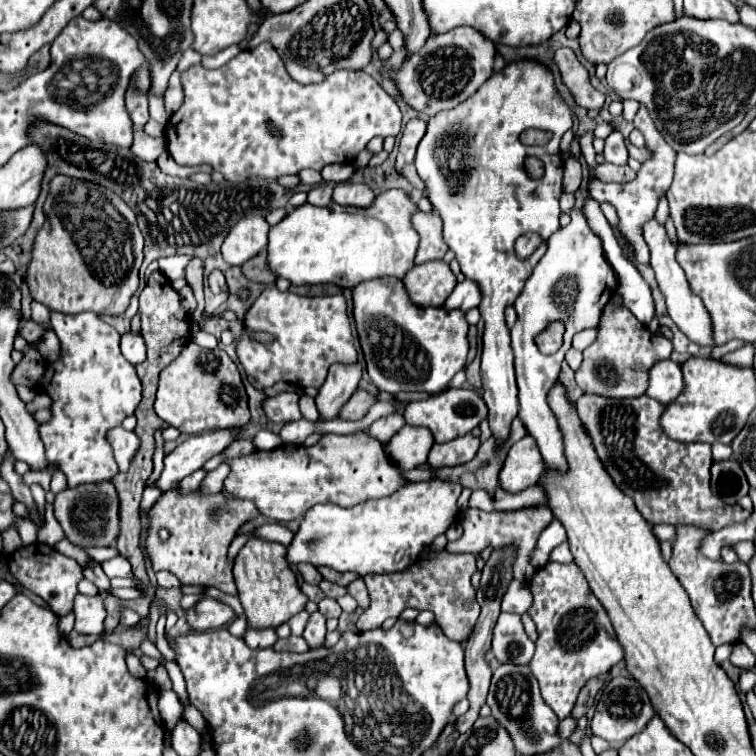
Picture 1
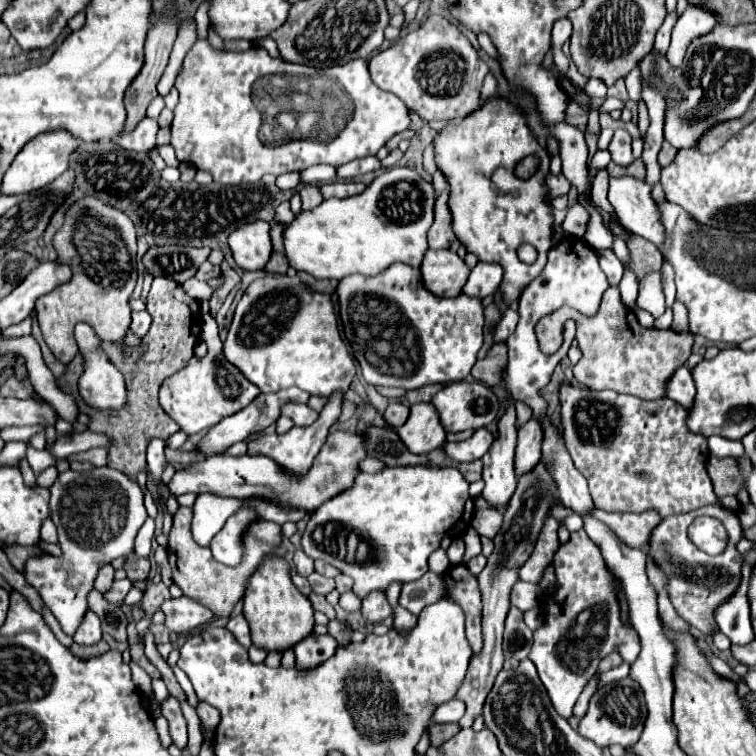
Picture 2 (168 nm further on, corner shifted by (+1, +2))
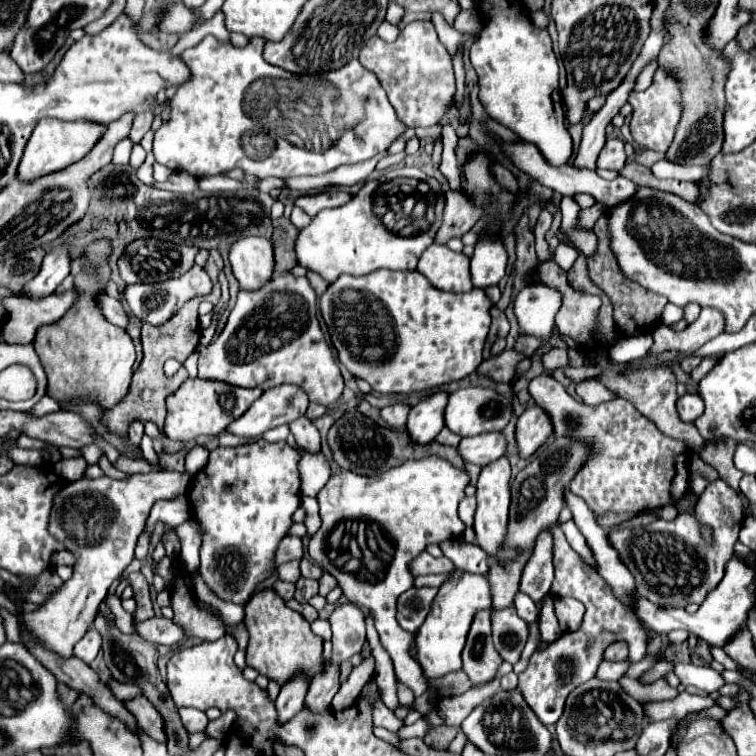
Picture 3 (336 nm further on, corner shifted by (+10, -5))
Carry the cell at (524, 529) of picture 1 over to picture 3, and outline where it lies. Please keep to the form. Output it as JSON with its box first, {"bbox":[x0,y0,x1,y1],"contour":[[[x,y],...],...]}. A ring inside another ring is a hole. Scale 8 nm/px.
{"bbox":[520,531,554,603],"contour":[[[542,531],[538,535],[534,551],[522,571],[520,591],[526,593],[528,597],[532,597],[536,603],[540,603],[550,593],[550,585],[554,579],[550,547],[552,547],[552,535],[550,535],[550,531]]]}

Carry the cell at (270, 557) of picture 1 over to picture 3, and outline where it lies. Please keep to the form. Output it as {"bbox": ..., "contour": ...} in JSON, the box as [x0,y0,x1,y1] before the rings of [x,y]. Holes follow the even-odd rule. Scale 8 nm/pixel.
{"bbox":[244,589,324,687],"contour":[[[264,589],[256,593],[250,603],[244,607],[246,617],[244,623],[250,633],[250,643],[246,649],[246,663],[256,669],[260,675],[278,683],[280,687],[288,683],[296,673],[314,679],[314,675],[324,671],[322,657],[322,639],[310,631],[310,623],[302,619],[296,611],[288,609],[284,599],[278,597],[272,589]]]}

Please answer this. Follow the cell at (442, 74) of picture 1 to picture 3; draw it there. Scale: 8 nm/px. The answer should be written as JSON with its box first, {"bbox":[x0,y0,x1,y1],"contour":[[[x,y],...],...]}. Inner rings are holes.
{"bbox":[358,21,456,127],"contour":[[[432,21],[408,23],[394,43],[386,43],[378,35],[370,37],[358,61],[378,75],[398,119],[406,127],[432,127],[446,115],[446,107],[456,93],[454,69],[446,47],[438,41]]]}

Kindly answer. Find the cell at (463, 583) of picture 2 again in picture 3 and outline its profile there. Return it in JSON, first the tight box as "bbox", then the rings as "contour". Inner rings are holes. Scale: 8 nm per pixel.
{"bbox":[462,611,502,685],"contour":[[[482,611],[476,615],[466,639],[466,647],[462,651],[462,663],[462,669],[474,685],[484,685],[496,677],[502,657],[492,645],[490,611]]]}

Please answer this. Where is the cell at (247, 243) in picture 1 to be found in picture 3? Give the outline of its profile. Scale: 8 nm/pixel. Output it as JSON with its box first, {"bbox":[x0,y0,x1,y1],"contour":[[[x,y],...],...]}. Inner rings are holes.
{"bbox":[230,239,274,291],"contour":[[[238,239],[238,243],[234,243],[230,249],[230,263],[240,289],[258,291],[272,279],[274,273],[274,251],[270,239]]]}

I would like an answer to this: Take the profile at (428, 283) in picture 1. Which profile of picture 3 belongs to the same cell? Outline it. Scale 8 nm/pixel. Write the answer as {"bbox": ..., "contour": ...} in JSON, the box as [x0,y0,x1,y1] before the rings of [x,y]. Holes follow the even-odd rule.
{"bbox":[418,245,474,291],"contour":[[[430,245],[418,263],[418,271],[442,291],[470,291],[474,289],[470,279],[470,257],[456,253],[446,245]]]}

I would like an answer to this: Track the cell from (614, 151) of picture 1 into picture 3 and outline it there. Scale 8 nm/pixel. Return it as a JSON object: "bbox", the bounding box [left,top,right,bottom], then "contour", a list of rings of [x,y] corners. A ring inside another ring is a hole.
{"bbox":[598,137,626,171],"contour":[[[608,137],[600,157],[598,157],[598,167],[600,169],[614,169],[620,171],[626,163],[626,153],[624,153],[624,143],[616,137]]]}

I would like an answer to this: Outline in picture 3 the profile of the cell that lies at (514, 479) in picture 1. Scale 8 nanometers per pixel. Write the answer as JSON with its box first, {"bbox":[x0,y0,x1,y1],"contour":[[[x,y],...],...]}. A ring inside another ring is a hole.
{"bbox":[516,405,554,457],"contour":[[[530,405],[518,417],[516,441],[522,457],[530,457],[554,433],[548,413],[540,405]]]}

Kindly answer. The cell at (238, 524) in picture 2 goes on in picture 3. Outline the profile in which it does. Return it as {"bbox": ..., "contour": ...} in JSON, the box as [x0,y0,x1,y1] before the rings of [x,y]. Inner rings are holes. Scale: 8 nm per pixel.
{"bbox":[188,437,300,605],"contour":[[[262,437],[238,447],[216,447],[210,453],[208,465],[194,475],[188,499],[192,507],[192,517],[198,521],[202,531],[200,565],[198,573],[210,591],[222,601],[236,605],[246,605],[254,595],[258,583],[276,573],[274,553],[278,543],[292,527],[292,515],[300,505],[300,473],[298,473],[300,453],[292,449],[286,441],[268,443]]]}

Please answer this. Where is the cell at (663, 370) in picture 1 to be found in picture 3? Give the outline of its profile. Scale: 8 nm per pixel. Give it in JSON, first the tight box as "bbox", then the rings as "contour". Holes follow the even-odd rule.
{"bbox":[678,393,704,421],"contour":[[[686,393],[684,397],[678,399],[678,413],[682,421],[696,421],[704,411],[704,401],[698,395]]]}

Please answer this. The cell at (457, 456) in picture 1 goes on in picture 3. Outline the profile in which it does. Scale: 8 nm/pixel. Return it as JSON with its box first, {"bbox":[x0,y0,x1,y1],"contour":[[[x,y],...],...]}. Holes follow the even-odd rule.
{"bbox":[460,433,506,465],"contour":[[[482,433],[460,441],[460,455],[468,463],[488,465],[506,455],[506,437],[502,433]]]}

